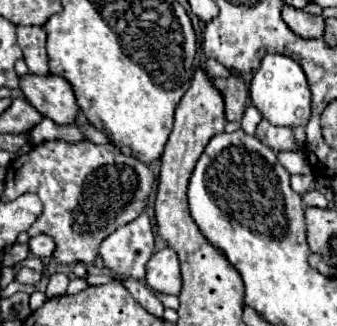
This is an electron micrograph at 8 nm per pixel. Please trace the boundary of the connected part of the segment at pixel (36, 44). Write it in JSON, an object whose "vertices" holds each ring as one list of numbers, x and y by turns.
{"vertices":[[18,26,18,46,22,48,24,62,36,76,48,74,46,30,42,26]]}

